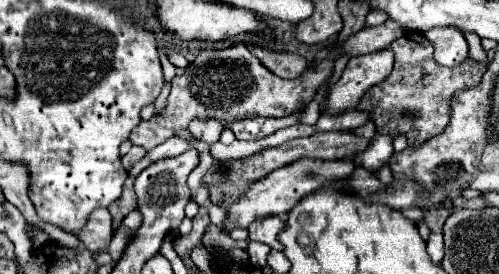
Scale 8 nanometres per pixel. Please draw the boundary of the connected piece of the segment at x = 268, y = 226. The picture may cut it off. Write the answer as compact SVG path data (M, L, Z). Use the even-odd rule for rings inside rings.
M273 216L273 220L257 220L257 224L251 224L247 230L249 230L251 240L263 242L271 246L273 250L281 250L281 244L277 240L277 232L281 232L281 228L285 228L285 222Z

